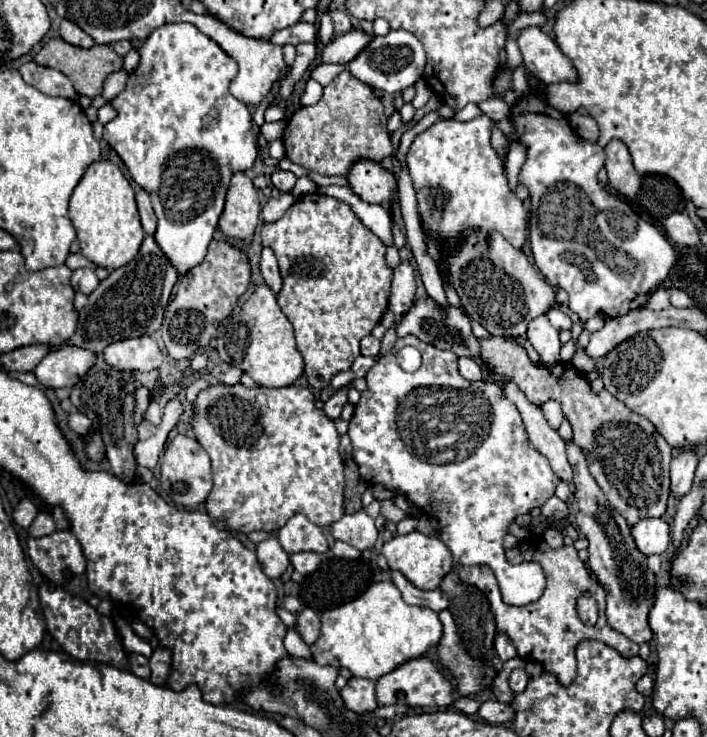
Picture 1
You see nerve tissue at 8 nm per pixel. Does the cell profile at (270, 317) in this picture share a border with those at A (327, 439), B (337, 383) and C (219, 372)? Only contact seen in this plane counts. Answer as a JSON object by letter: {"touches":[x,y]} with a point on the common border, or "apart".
{"A":{"touches":[276,387]},"B":"apart","C":{"touches":[234,365]}}

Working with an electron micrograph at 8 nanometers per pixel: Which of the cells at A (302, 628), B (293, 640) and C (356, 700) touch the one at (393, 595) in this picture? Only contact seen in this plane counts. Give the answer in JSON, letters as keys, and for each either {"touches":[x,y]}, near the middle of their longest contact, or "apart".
{"A":{"touches":[319,629]},"B":{"touches":[309,651]},"C":{"touches":[365,677]}}

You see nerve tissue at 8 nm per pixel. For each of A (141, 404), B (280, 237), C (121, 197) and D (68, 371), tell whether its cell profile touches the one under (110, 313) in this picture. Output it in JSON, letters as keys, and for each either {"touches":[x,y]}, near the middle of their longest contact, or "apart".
{"A":"apart","B":"apart","C":{"touches":[132,259]},"D":{"touches":[79,347]}}

